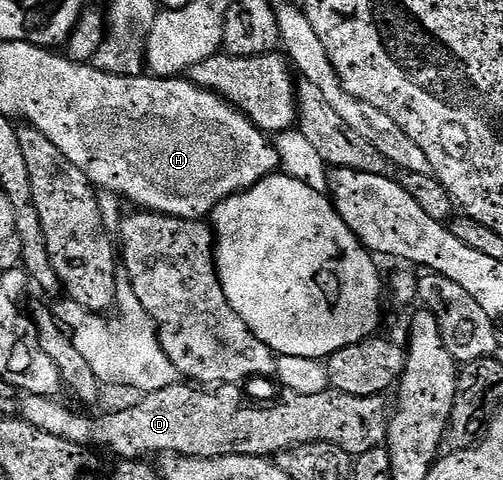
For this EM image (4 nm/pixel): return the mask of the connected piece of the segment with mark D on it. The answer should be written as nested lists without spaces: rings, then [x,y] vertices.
[[[177,381],[171,383],[166,389],[158,389],[157,391],[149,391],[137,401],[133,407],[124,407],[121,411],[112,411],[109,415],[79,415],[76,411],[71,411],[64,403],[59,403],[59,398],[49,397],[47,395],[29,395],[21,394],[18,399],[18,415],[25,423],[34,425],[38,429],[42,429],[46,433],[54,433],[54,437],[62,437],[62,441],[70,441],[76,443],[82,449],[88,447],[109,447],[114,454],[120,455],[121,460],[136,461],[141,457],[148,457],[151,451],[155,453],[177,453],[180,455],[190,455],[199,459],[213,459],[214,457],[226,457],[227,455],[258,455],[261,457],[272,457],[277,453],[284,451],[287,447],[297,447],[299,443],[333,443],[338,445],[338,449],[342,449],[346,454],[353,457],[366,453],[366,449],[381,446],[385,442],[389,412],[384,412],[384,399],[379,395],[371,395],[370,397],[354,397],[350,393],[342,393],[341,391],[327,390],[322,393],[284,393],[281,399],[276,399],[273,403],[251,403],[246,396],[240,392],[241,388],[235,383],[218,383],[215,385],[193,385],[188,381]]]

